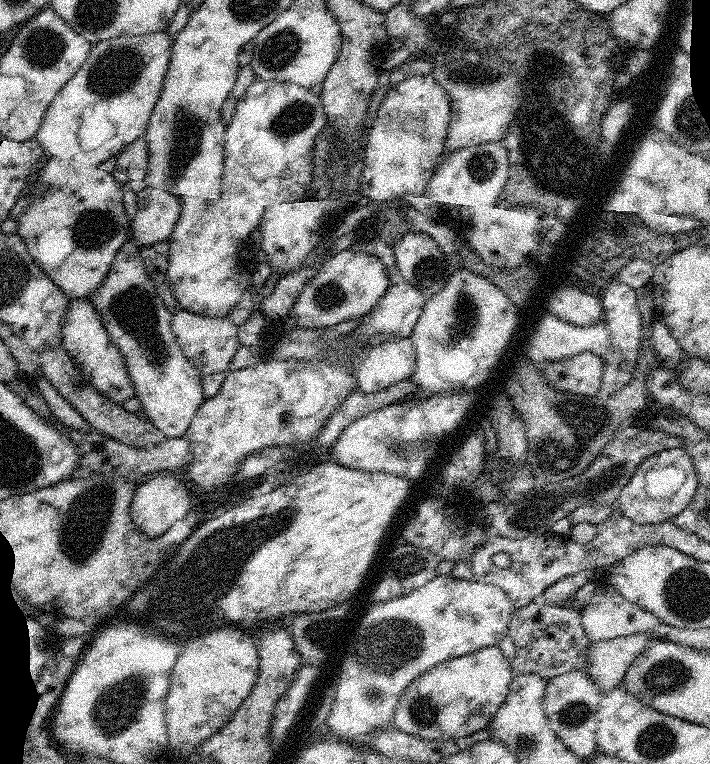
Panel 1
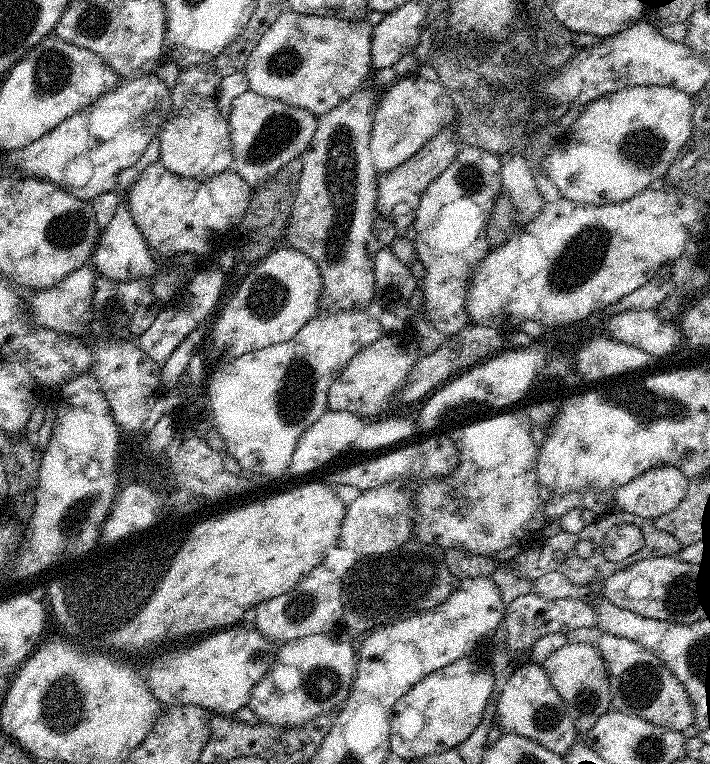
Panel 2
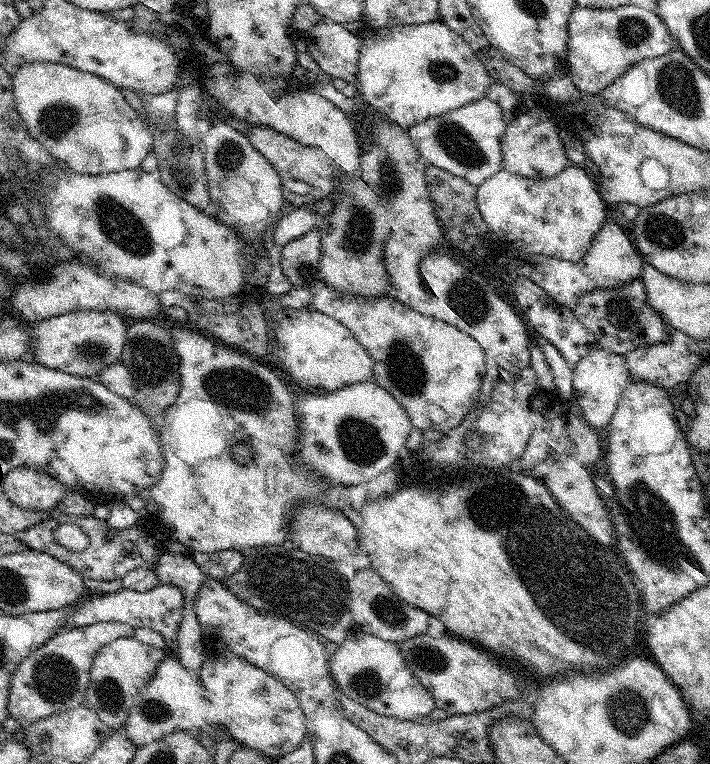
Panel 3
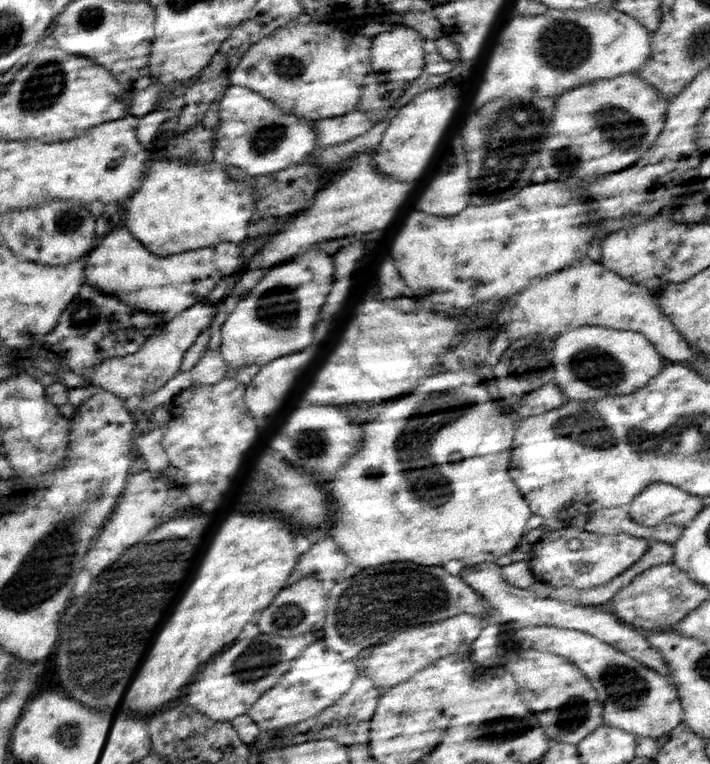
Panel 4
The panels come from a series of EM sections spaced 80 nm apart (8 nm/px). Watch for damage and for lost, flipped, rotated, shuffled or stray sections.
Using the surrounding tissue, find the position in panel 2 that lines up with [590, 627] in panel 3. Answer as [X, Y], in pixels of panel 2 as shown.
[97, 621]

